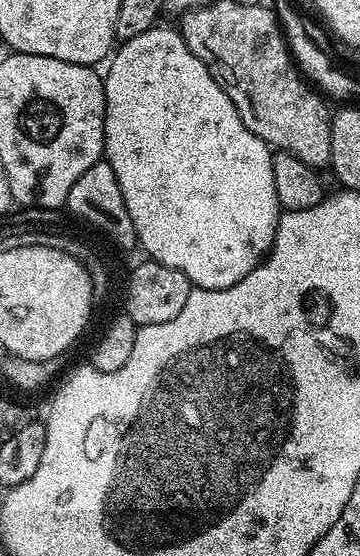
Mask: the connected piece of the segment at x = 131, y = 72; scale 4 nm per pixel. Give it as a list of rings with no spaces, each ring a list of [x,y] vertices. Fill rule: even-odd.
[[[161,28],[148,29],[143,31],[143,35],[135,35],[124,42],[108,62],[109,74],[106,72],[103,77],[103,157],[109,162],[111,171],[115,171],[115,179],[119,179],[119,191],[123,191],[123,203],[127,203],[127,211],[137,232],[140,248],[145,248],[152,260],[167,267],[175,267],[175,271],[183,271],[190,286],[198,289],[229,289],[261,264],[277,239],[277,224],[283,210],[275,195],[273,153],[270,146],[259,139],[259,135],[251,132],[243,119],[239,119],[235,103],[231,103],[223,87],[219,87],[211,71],[194,55],[191,47],[187,47],[180,32],[176,28]]]

